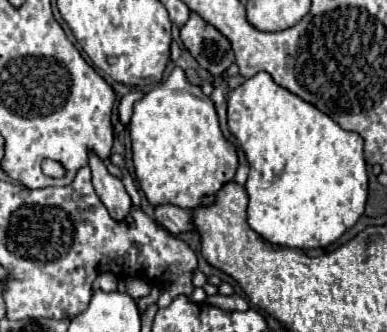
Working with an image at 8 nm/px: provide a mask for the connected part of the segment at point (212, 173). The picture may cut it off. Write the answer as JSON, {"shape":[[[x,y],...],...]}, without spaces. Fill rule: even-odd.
{"shape":[[[176,67],[162,85],[148,91],[142,99],[134,103],[128,127],[132,137],[132,161],[136,167],[136,177],[150,205],[170,203],[184,209],[210,205],[216,191],[220,191],[224,183],[234,179],[238,167],[236,147],[228,143],[228,139],[224,139],[212,99],[206,97],[198,85],[192,85],[180,67]]]}

